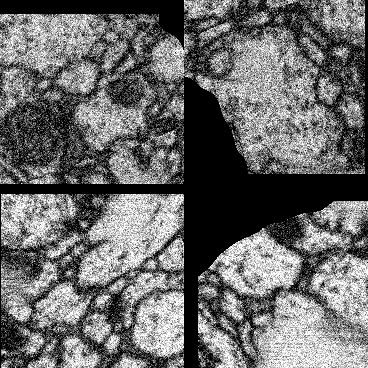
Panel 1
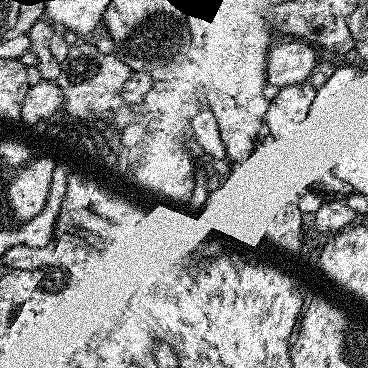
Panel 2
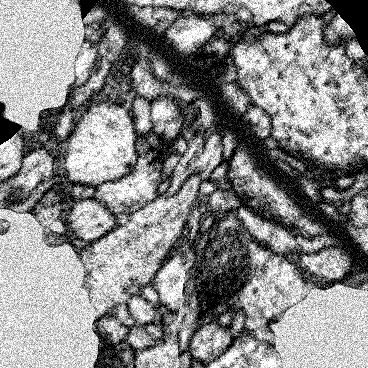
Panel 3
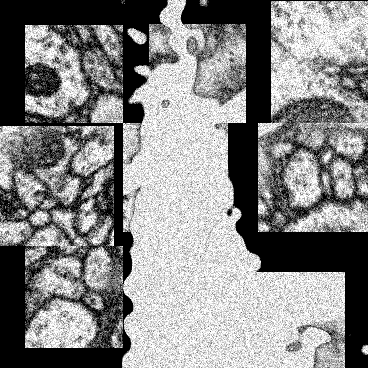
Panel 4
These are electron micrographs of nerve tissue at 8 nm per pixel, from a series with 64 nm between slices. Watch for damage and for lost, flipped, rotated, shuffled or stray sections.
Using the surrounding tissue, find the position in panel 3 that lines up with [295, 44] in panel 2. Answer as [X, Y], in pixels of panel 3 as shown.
[73, 233]

